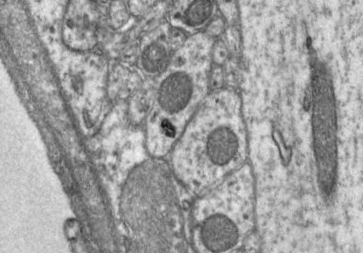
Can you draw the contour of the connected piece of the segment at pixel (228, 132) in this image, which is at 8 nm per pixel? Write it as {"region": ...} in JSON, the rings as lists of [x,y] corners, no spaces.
{"region":[[[226,86],[210,91],[175,142],[168,160],[172,171],[196,197],[218,186],[224,178],[248,161],[248,138],[242,118],[242,100],[236,89]]]}

